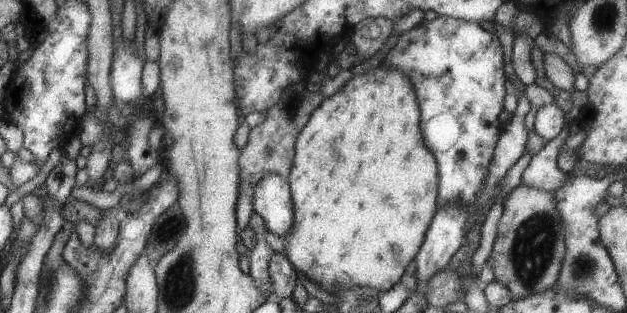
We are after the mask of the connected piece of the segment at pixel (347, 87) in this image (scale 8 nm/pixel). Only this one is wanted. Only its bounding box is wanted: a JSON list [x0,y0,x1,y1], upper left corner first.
[284,67,438,293]

